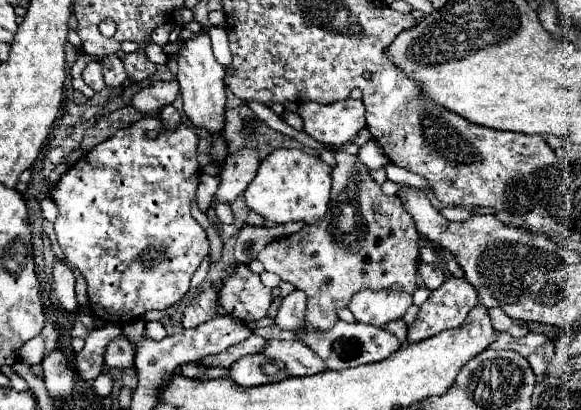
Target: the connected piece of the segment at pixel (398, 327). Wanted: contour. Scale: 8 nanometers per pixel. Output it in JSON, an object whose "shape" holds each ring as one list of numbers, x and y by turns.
{"shape":[[392,320,390,324,386,324,386,330,388,330,388,332,392,332,394,336,398,336,398,340,400,340,400,342,404,342,406,332,408,332,408,328,406,328,406,324,404,324,402,320]]}

